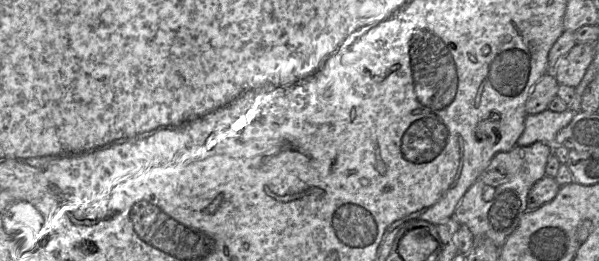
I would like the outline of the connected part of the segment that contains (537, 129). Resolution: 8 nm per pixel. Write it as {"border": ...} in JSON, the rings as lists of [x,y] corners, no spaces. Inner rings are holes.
{"border":[[[549,108],[538,114],[527,114],[525,128],[517,140],[517,146],[529,146],[535,142],[554,145],[558,132],[571,122],[575,114],[570,109],[554,112]]]}

